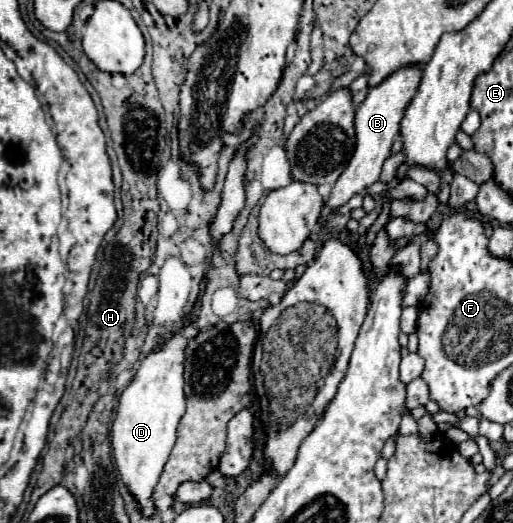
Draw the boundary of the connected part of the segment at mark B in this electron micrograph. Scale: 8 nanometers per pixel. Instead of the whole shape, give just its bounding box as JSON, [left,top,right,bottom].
[327,64,421,210]

